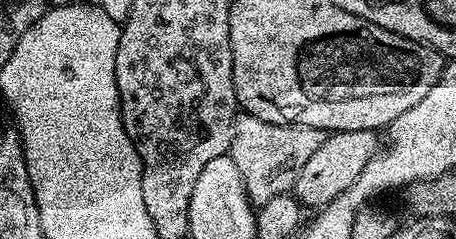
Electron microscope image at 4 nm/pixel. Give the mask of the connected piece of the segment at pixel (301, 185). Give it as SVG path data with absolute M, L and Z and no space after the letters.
M334 131L326 134L323 145L319 145L319 149L315 149L315 154L308 159L307 165L303 165L293 186L292 194L296 196L300 206L305 209L323 208L332 199L339 197L339 193L351 189L359 173L367 169L367 161L377 155L377 138L379 135L375 131Z

